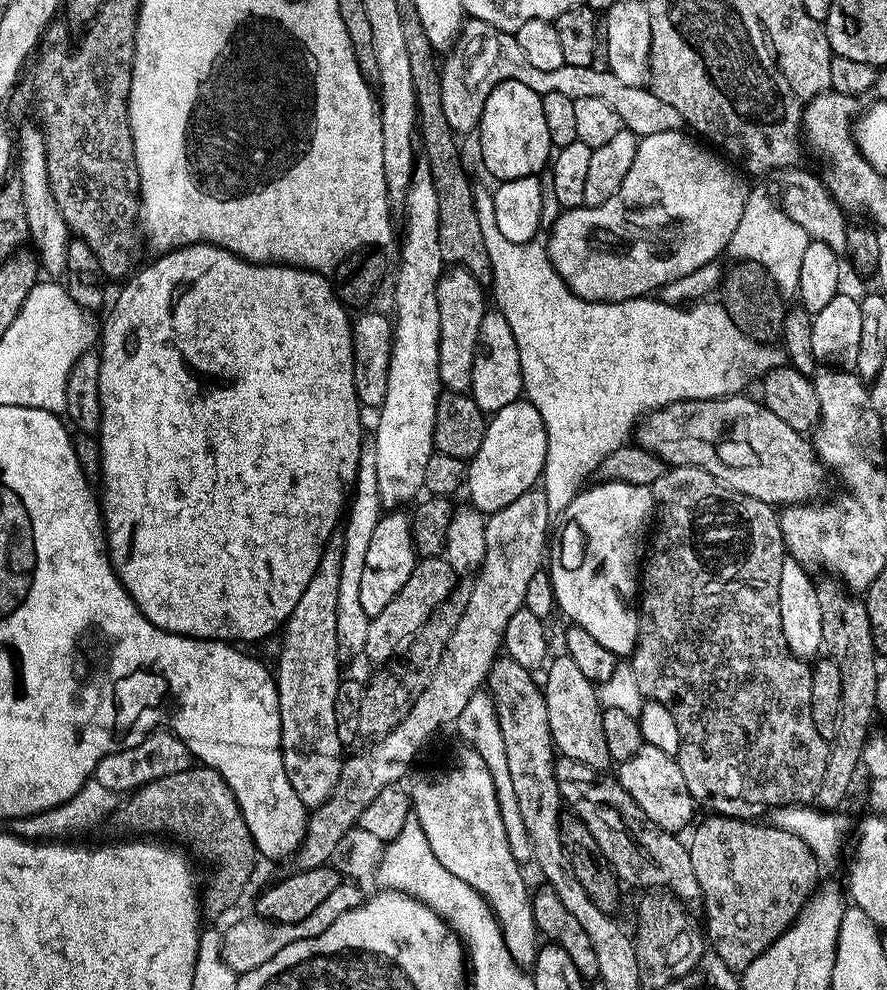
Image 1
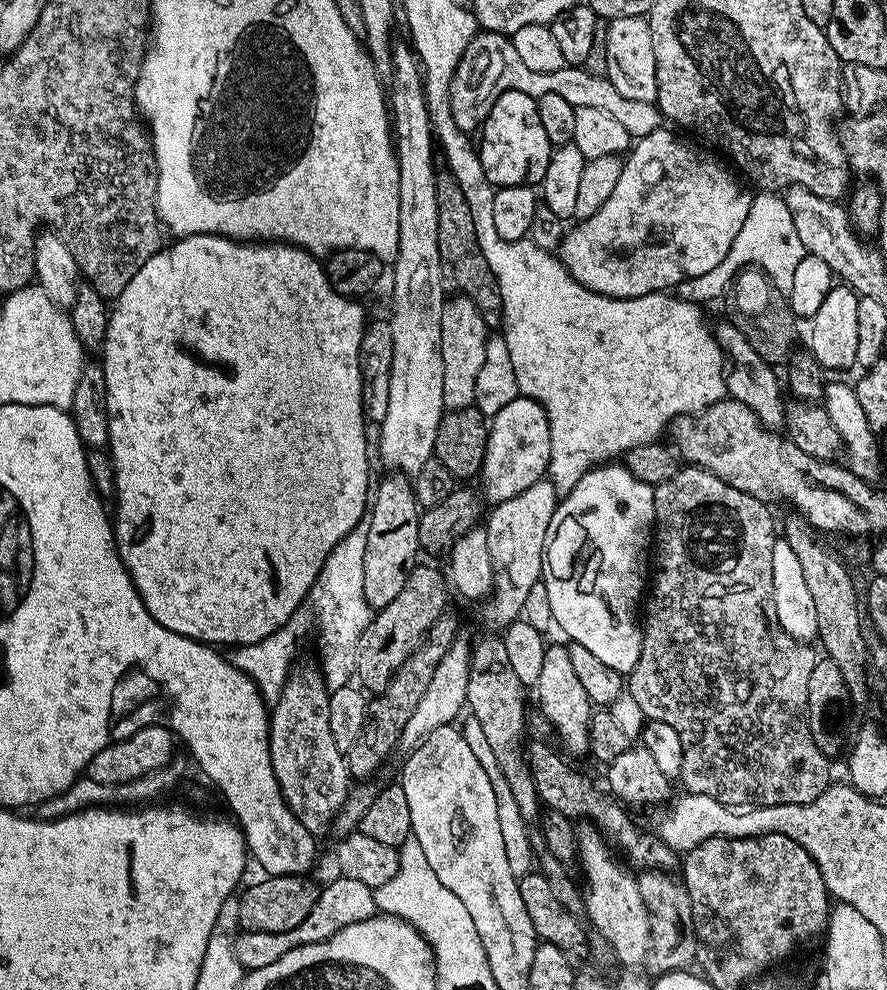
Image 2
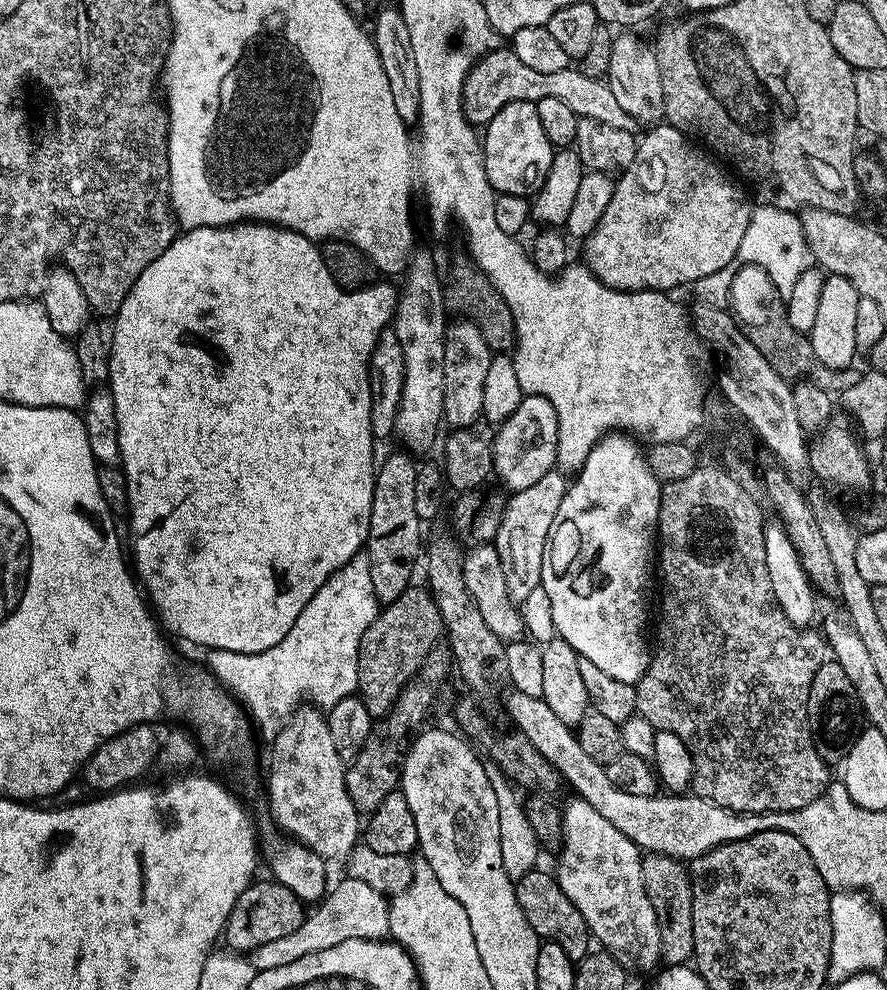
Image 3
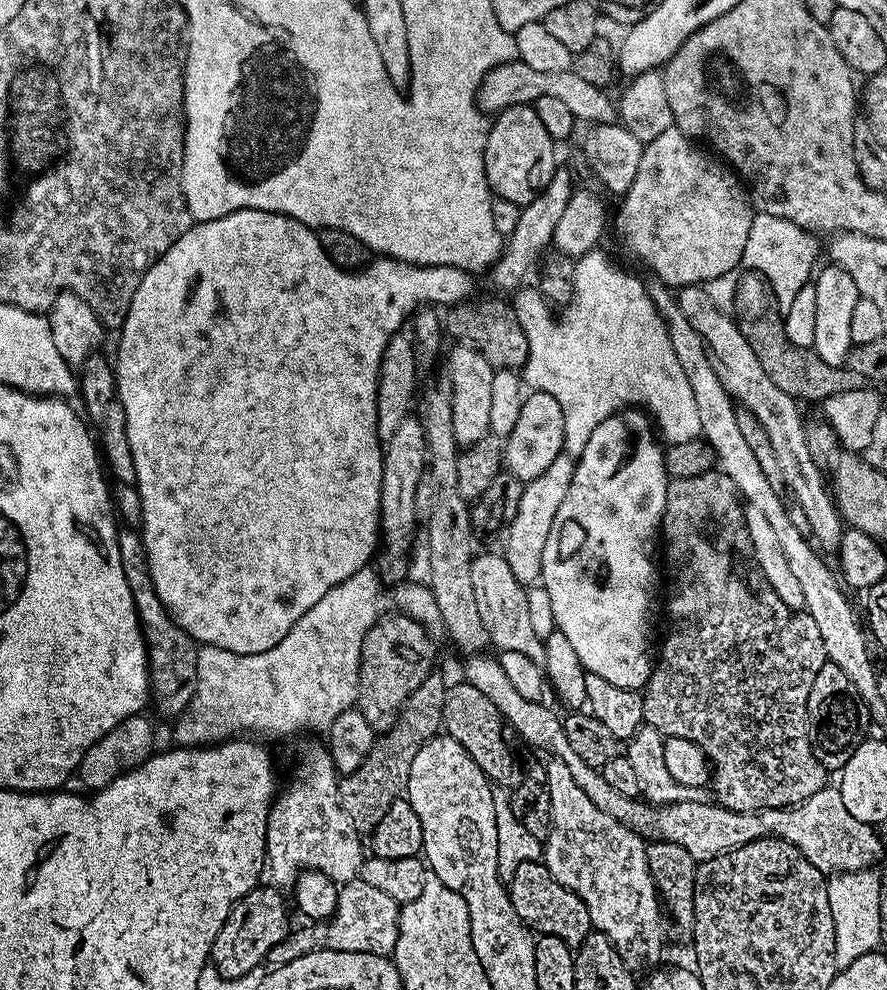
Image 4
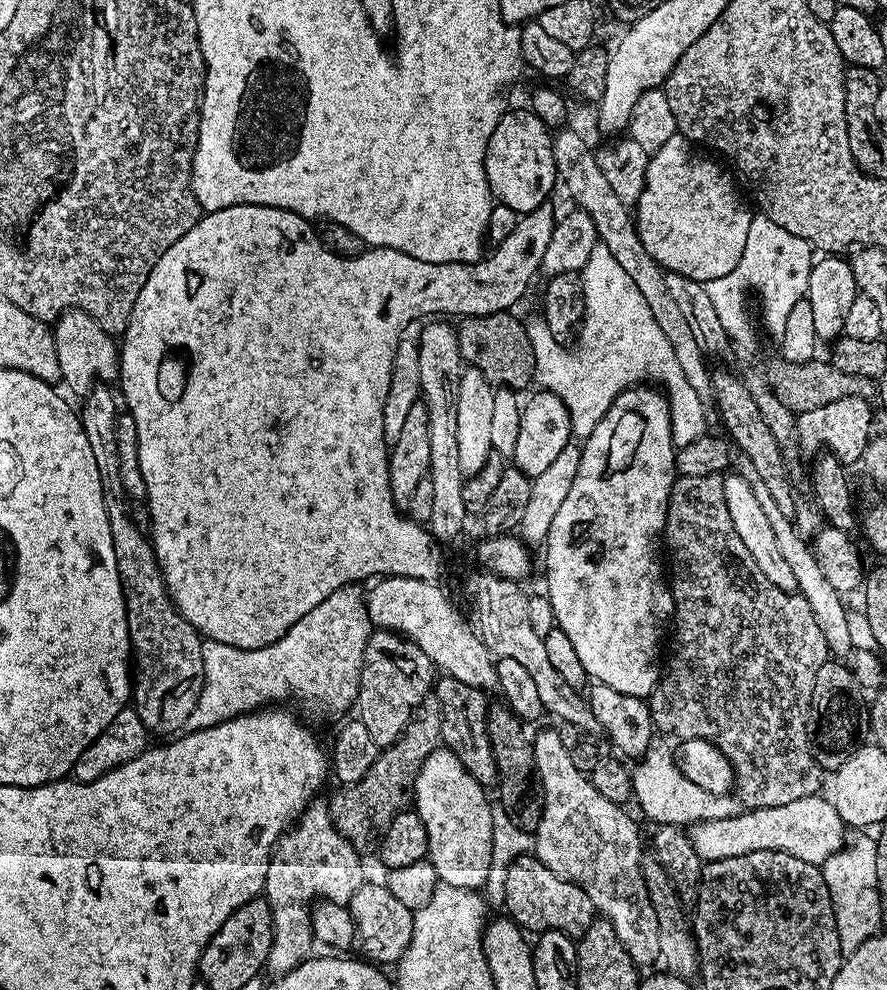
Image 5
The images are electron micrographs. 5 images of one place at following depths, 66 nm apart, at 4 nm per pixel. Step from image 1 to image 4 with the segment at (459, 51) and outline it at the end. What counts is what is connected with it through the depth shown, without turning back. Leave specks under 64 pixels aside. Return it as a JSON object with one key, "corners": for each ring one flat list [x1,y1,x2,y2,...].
{"corners":[[519,62,510,64,500,64,494,70,490,70,482,78,480,89,476,92,476,105,481,108,486,114,499,114,505,108,514,106,515,104,531,104,535,105,538,98,562,98,564,105,575,114,577,121,591,122,592,124,610,124,617,119,618,108,608,97,609,93,605,89,598,86,590,86,590,82,586,82,583,78,578,78,578,74,571,70,567,72,559,72,558,74,542,74,542,70,530,70,530,66]]}

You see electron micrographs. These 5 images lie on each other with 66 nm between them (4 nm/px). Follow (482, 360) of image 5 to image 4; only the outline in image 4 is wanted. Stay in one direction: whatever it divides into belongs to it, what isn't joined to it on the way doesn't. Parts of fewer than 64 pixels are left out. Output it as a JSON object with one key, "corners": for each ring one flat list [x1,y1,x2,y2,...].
{"corners":[[493,297,482,300,472,298,461,304,451,305,442,318,443,331,447,337,452,336,451,339,475,345,494,370,523,369,526,358,529,357,526,332,522,329,516,309,511,303,501,297]]}

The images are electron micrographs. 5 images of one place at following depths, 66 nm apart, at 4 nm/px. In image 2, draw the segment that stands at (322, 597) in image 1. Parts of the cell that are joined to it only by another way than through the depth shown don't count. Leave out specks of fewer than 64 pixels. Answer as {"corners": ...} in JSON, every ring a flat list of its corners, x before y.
{"corners":[[296,666,289,671,284,689,280,691,280,699,275,701,270,714,268,737,270,762,274,766,274,774,278,778,278,786,282,790,284,800,308,832,321,834,320,832,333,827,336,816,344,807,350,791,350,777,345,753,338,750,338,745,334,743,334,734,330,731,330,689,325,684,323,675,315,667,312,668]]}

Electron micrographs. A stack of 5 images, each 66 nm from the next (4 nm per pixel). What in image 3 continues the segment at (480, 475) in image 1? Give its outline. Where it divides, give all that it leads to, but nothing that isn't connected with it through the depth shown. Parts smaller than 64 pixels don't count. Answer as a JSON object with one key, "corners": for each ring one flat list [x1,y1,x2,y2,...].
{"corners":[[524,396,521,404,496,428,494,472,513,493,533,486,548,471,556,468,558,414,541,396]]}

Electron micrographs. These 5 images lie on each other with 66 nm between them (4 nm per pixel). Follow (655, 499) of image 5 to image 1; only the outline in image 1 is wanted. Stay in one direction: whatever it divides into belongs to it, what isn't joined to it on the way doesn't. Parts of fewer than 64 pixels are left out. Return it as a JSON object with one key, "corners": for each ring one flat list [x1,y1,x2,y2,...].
{"corners":[[613,480,596,482,593,488,590,487,580,491,570,506,559,513,560,529,556,532,556,541,551,541,546,571,554,586,557,609,561,613,564,611,575,627,590,634,598,646,617,658,628,658,632,655,638,634,638,577,642,572,642,557,645,555,644,535,650,532,647,520,654,512,652,490,646,486,630,486]]}

